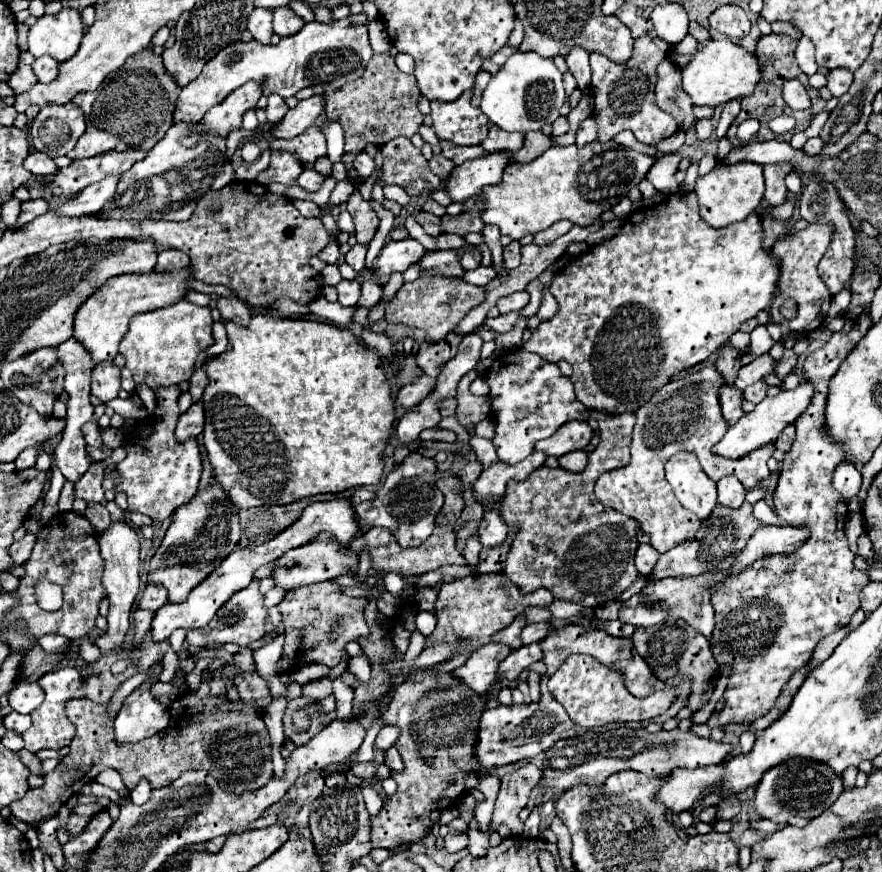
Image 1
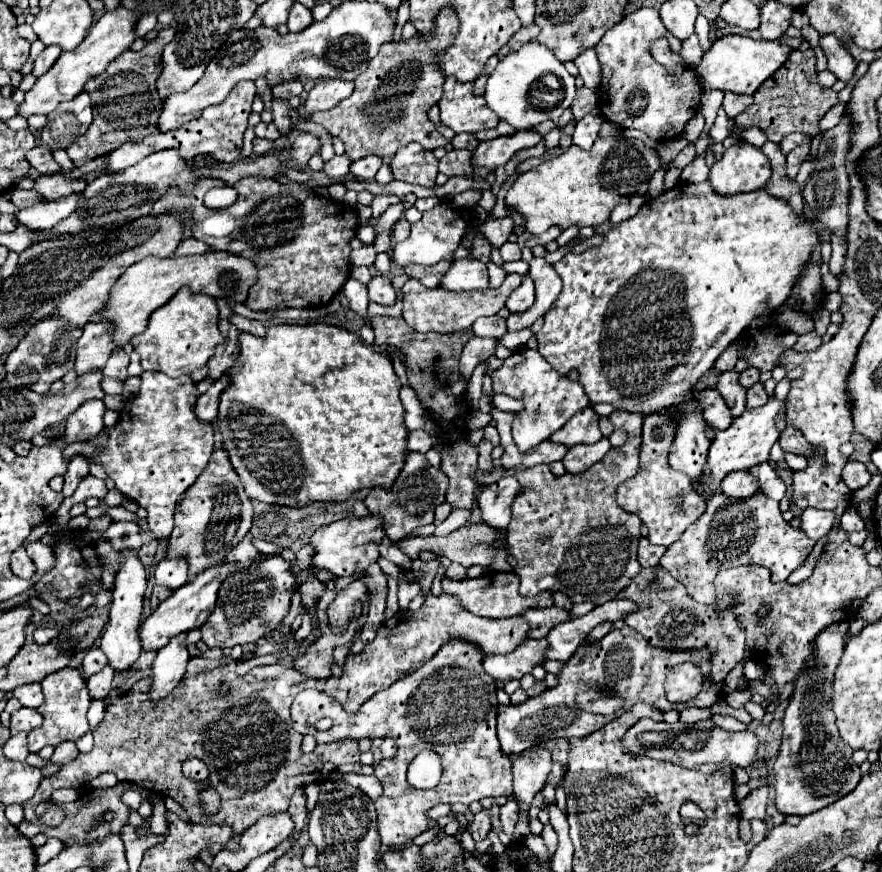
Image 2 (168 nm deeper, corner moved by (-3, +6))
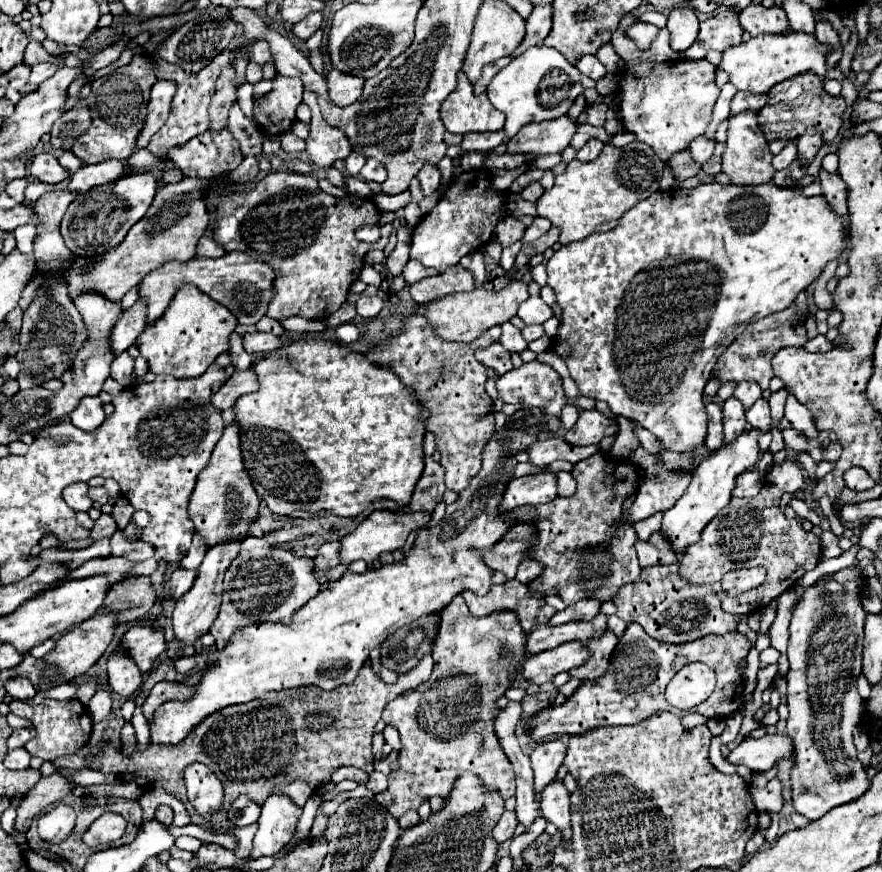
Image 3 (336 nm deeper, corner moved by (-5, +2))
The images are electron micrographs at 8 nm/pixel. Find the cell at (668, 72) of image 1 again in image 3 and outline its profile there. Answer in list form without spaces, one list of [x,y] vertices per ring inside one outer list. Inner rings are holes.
[[[635,22],[629,30],[627,30],[627,34],[629,34],[629,38],[637,44],[637,48],[649,48],[649,44],[653,44],[653,40],[657,38],[657,26],[653,26],[653,24],[645,24],[645,22]]]

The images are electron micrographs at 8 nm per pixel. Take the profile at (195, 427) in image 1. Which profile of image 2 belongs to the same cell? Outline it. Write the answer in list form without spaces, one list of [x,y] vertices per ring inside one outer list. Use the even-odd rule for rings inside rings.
[[[221,376],[219,380],[215,380],[211,384],[211,388],[205,394],[199,396],[197,406],[195,406],[195,414],[199,414],[199,420],[203,420],[203,422],[215,420],[215,416],[219,412],[219,396],[229,386],[229,382],[231,380],[227,376]]]

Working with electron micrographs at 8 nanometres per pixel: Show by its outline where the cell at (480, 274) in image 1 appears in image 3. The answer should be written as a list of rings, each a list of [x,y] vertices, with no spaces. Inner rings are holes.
[[[457,264],[437,276],[429,276],[425,280],[411,284],[411,296],[417,304],[423,304],[423,302],[429,302],[437,296],[455,294],[455,292],[469,292],[473,288],[475,288],[473,274],[467,268],[463,268],[461,264]]]

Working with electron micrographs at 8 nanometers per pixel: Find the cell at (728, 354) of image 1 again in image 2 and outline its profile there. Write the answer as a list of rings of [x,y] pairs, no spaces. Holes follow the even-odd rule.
[[[733,370],[719,376],[717,390],[723,396],[725,404],[729,406],[733,418],[737,418],[739,414],[745,412],[745,388],[741,388],[741,384],[737,380],[737,374]]]

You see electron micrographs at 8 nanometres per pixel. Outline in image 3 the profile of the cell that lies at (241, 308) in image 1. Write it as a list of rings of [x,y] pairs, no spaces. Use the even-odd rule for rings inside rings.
[[[253,332],[253,334],[243,334],[243,346],[247,352],[255,356],[269,354],[277,348],[281,348],[281,338],[267,334],[267,332]]]

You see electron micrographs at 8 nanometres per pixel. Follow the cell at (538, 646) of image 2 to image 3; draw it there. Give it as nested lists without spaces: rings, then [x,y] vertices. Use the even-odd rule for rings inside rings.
[[[579,642],[561,644],[553,650],[545,650],[537,656],[529,656],[521,666],[519,672],[529,684],[545,684],[559,672],[567,672],[575,666],[581,666],[589,658],[587,646]]]

